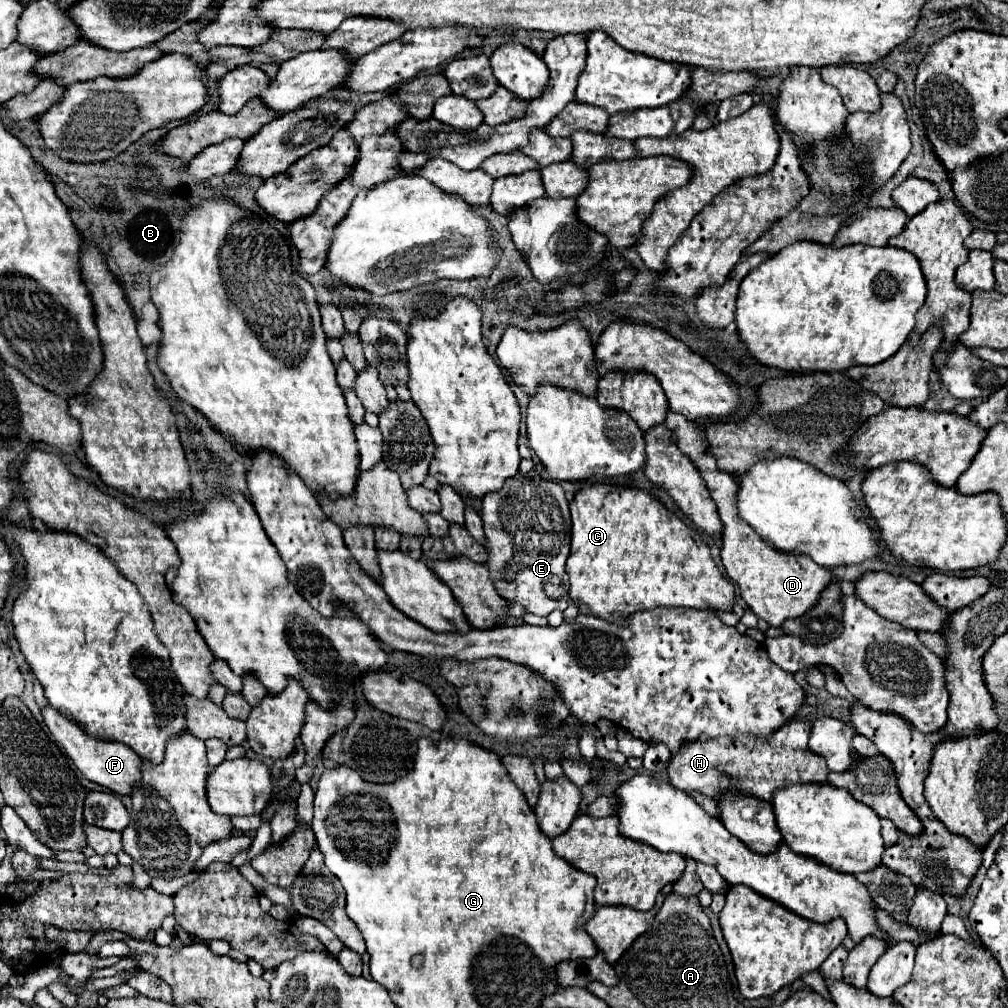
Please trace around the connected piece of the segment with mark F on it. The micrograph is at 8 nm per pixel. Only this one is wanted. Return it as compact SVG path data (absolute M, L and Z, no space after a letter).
M51 704L41 708L41 714L43 714L45 726L53 734L53 738L63 744L67 756L83 772L85 778L89 778L91 782L97 782L97 784L101 784L117 794L129 794L131 786L139 784L139 766L141 766L139 756L133 750L129 750L125 744L111 742L111 740L99 740L99 738L89 736L87 732L81 730L79 724L65 718L59 710L55 712L55 708Z

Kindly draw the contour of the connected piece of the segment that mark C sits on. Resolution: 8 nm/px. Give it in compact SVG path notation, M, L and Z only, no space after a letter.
M589 482L575 494L569 506L573 520L571 556L567 558L567 574L571 584L569 596L579 606L579 614L589 614L621 624L621 620L627 616L653 608L681 606L699 610L731 610L735 586L731 580L721 576L701 532L691 530L689 524L673 514L651 492L629 486Z

